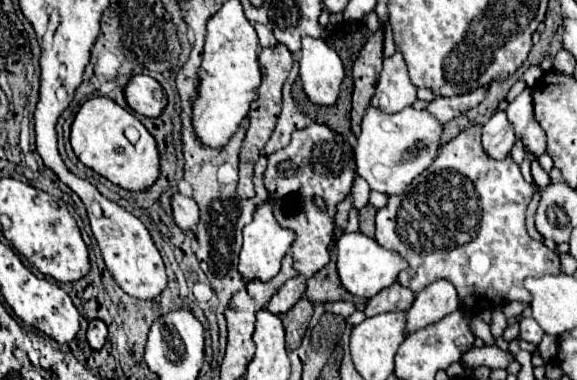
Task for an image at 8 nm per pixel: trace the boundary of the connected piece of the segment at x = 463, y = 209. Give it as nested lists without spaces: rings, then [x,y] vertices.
[[[473,124],[447,142],[433,166],[429,166],[421,176],[417,176],[403,194],[389,196],[387,204],[377,212],[377,232],[375,240],[389,248],[397,250],[407,262],[409,268],[399,274],[399,284],[421,292],[425,284],[439,278],[451,280],[461,296],[461,306],[469,314],[477,314],[487,308],[489,302],[485,294],[501,294],[501,304],[509,302],[531,302],[529,290],[523,286],[523,280],[529,276],[559,274],[561,260],[559,254],[547,248],[543,242],[533,240],[525,230],[525,210],[533,196],[533,184],[525,182],[519,166],[511,156],[505,160],[493,160],[481,146],[481,126]]]

